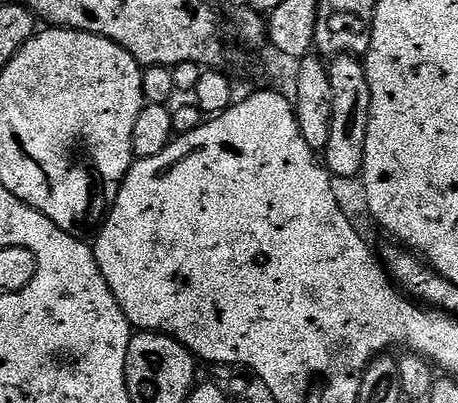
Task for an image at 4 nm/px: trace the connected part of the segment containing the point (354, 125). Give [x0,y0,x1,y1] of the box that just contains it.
[325,56,369,177]

